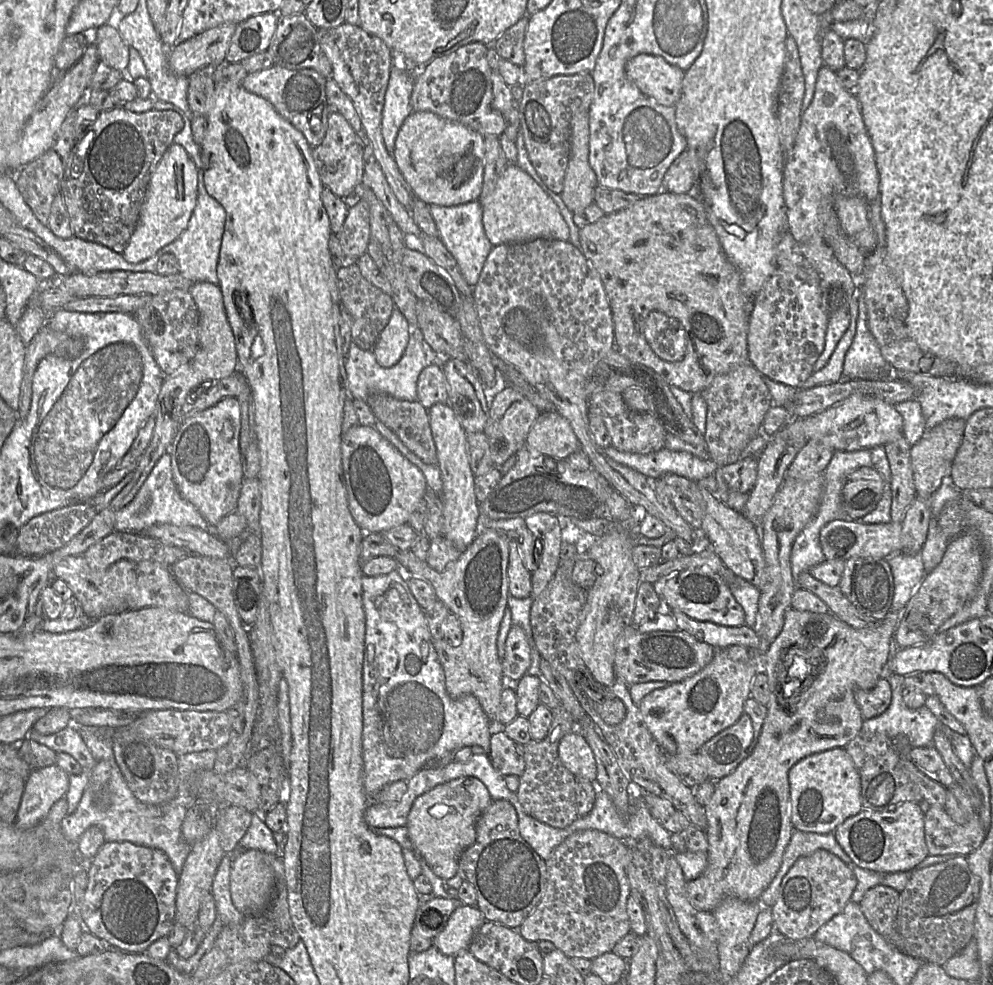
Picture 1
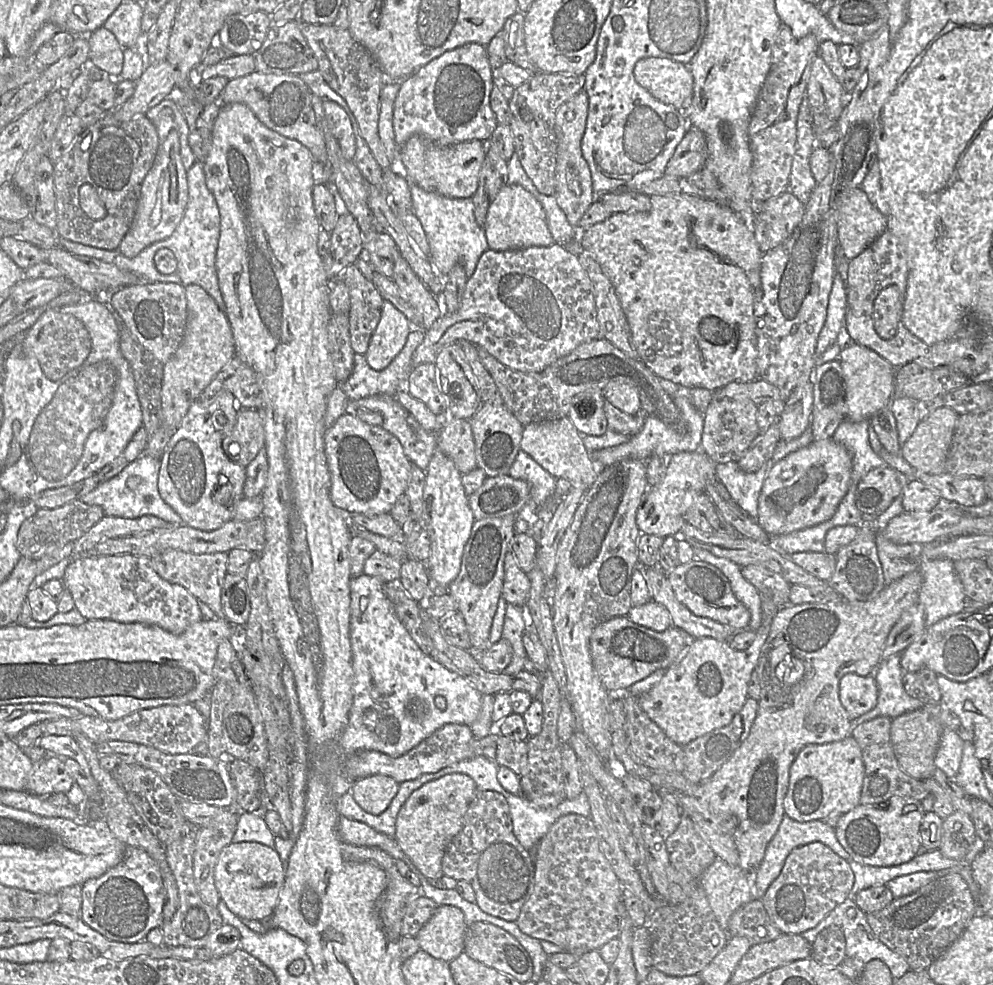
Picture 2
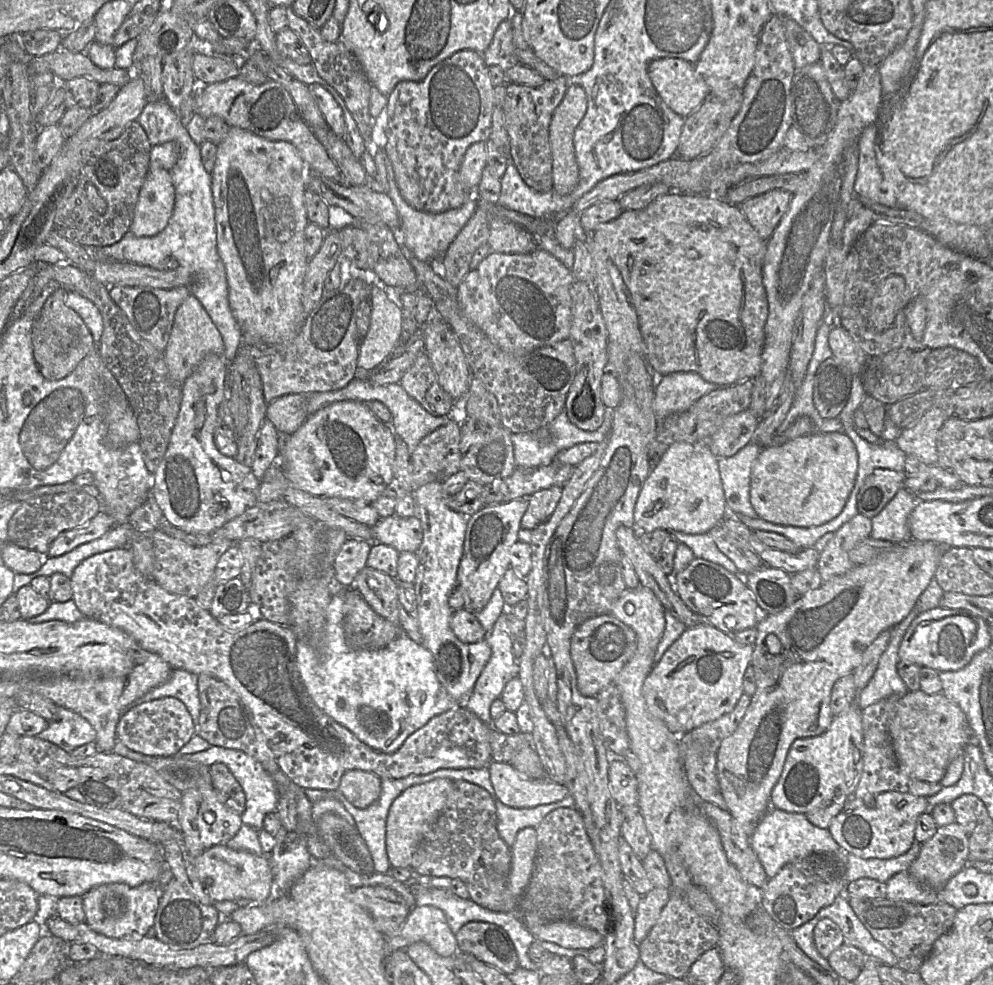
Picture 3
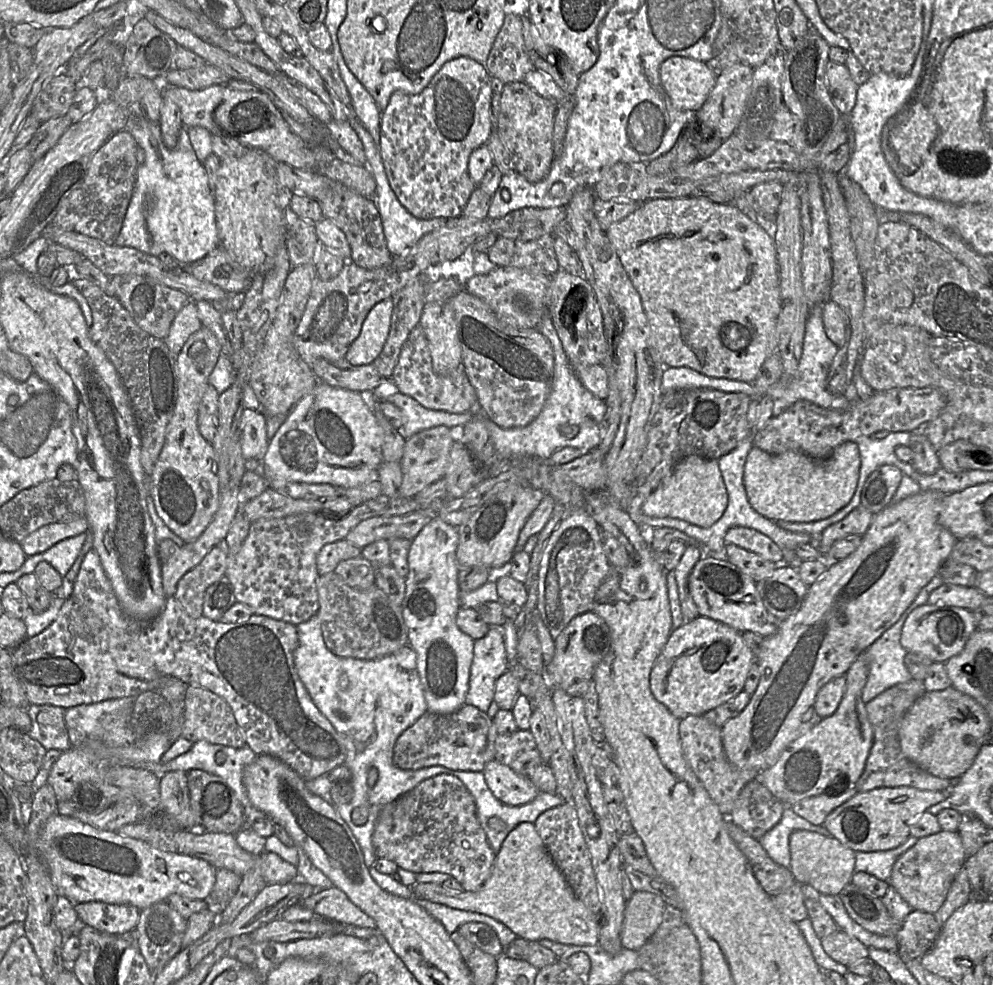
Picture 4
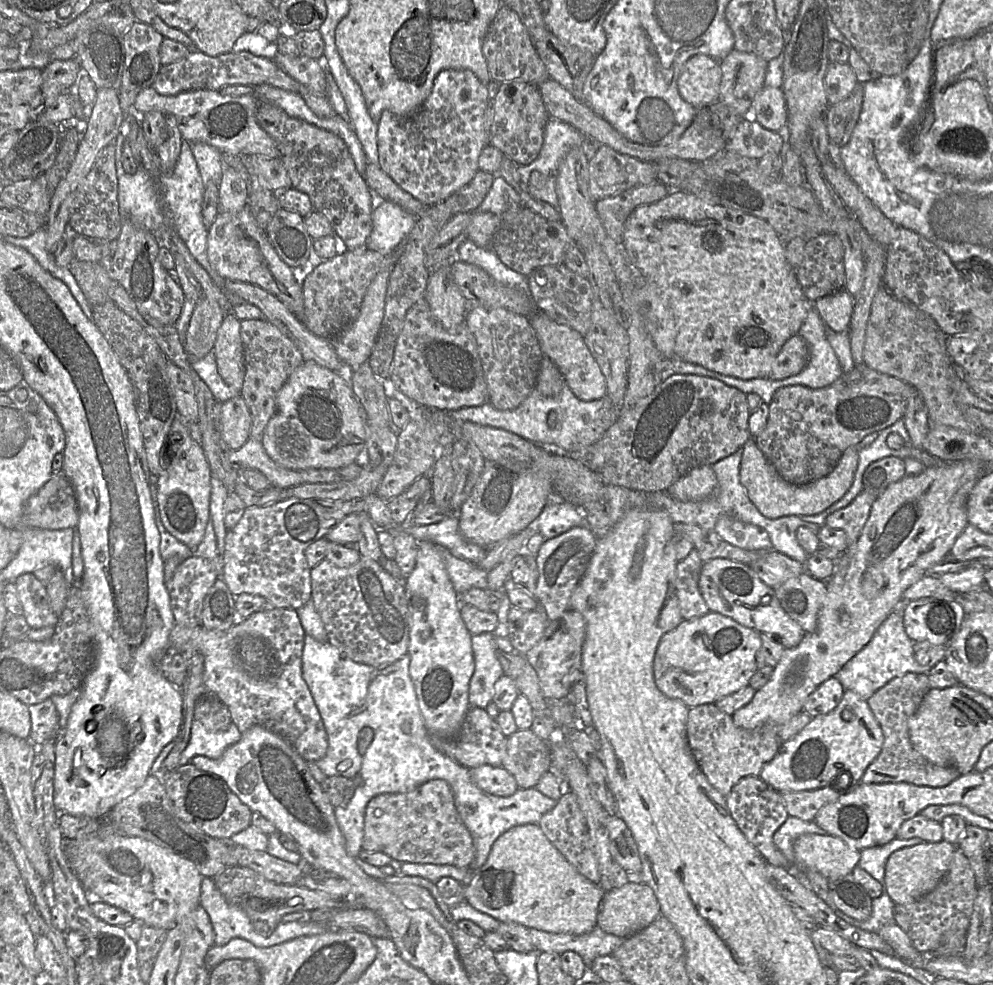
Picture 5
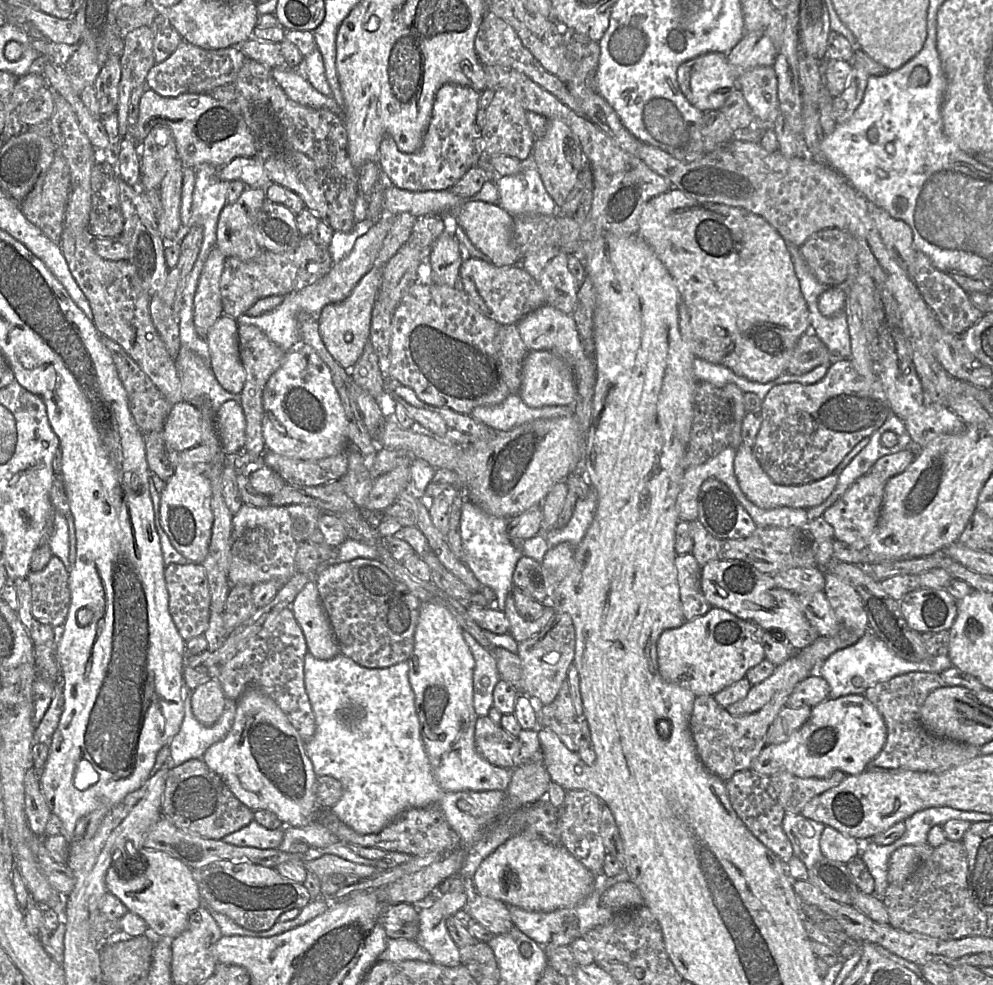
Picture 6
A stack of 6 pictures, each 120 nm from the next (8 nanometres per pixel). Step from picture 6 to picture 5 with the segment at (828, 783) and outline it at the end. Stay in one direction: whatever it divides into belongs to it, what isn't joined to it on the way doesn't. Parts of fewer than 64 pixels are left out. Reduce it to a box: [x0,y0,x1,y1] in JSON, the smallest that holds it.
[781,776,859,821]

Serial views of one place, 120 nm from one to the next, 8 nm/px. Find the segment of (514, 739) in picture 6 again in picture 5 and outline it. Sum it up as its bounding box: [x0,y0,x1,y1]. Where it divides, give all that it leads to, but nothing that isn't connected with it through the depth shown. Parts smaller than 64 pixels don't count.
[429,707,507,768]

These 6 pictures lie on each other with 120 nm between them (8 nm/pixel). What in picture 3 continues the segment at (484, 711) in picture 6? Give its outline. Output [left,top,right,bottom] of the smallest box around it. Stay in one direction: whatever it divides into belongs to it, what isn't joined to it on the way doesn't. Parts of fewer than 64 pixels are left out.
[462,612,518,726]

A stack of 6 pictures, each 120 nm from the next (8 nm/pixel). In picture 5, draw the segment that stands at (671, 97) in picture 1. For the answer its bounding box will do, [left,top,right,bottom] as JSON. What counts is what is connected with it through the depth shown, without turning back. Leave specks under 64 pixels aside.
[677,55,722,109]

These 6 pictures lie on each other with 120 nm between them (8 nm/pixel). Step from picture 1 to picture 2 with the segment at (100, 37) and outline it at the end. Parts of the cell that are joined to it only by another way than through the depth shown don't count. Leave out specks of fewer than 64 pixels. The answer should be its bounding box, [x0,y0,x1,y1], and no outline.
[89,26,123,78]

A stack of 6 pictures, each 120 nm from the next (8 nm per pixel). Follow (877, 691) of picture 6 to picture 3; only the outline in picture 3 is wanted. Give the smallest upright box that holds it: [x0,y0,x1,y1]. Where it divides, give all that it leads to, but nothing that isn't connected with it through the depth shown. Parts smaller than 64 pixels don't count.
[854,695,943,806]

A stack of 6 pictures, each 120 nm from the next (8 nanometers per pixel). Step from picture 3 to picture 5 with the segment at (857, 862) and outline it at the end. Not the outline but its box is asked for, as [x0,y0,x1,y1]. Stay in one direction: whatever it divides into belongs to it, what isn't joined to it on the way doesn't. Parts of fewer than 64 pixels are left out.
[858,837,924,891]

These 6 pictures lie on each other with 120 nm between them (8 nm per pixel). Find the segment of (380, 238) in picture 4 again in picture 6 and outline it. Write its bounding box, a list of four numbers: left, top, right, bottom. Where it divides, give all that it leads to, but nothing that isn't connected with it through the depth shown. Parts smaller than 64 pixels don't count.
[233,58,359,232]

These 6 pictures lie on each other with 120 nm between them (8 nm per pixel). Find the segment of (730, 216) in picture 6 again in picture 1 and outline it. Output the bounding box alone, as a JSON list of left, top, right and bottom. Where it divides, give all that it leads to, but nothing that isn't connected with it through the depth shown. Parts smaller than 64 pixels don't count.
[579,189,753,394]

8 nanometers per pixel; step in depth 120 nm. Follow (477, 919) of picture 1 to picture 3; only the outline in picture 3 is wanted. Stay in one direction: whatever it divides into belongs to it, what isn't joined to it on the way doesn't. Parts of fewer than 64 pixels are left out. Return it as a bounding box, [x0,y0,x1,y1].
[386,906,459,957]

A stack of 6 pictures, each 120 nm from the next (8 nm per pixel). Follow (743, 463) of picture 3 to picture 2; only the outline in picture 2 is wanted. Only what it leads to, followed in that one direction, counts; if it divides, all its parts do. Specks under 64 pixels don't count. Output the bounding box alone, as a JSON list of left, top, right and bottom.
[715,460,773,520]

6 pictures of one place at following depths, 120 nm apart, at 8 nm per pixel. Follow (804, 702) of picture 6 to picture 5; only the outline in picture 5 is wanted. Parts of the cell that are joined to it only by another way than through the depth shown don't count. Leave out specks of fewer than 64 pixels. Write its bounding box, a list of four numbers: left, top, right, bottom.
[803,677,845,718]

